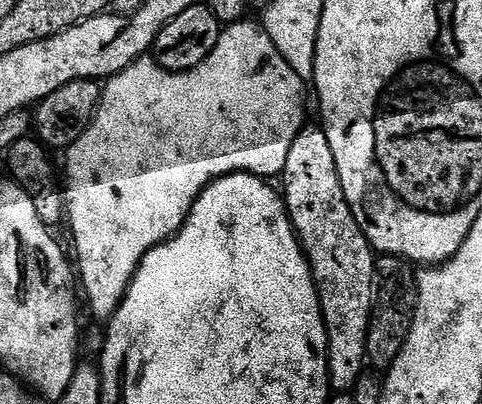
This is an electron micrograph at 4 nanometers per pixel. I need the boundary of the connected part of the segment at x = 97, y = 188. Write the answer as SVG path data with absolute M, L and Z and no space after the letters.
M243 19L235 22L234 24L227 24L223 28L220 39L216 43L216 47L212 50L206 58L202 60L196 67L191 69L183 69L181 71L175 71L172 69L166 69L164 66L159 65L157 60L153 56L147 55L145 57L138 58L137 61L127 67L124 71L120 71L116 76L109 78L105 82L102 90L102 101L98 105L98 110L94 116L94 121L86 128L84 135L80 135L80 139L76 139L68 148L65 150L66 153L66 181L64 177L64 193L66 189L66 213L70 216L70 229L74 232L74 249L78 252L78 261L76 257L76 273L80 278L80 289L86 297L90 300L90 309L98 317L103 319L109 319L114 316L115 311L120 307L120 303L126 297L126 292L130 289L130 282L134 279L134 272L138 269L139 263L144 259L144 255L149 249L154 248L156 245L161 245L162 242L170 240L179 229L182 228L186 223L187 217L190 215L190 209L196 203L196 199L200 196L203 189L214 180L215 177L226 177L229 173L255 173L258 177L264 177L267 179L274 179L279 176L282 172L282 168L288 163L288 151L292 151L292 143L296 139L296 135L301 129L307 124L308 118L306 118L306 85L307 82L300 75L296 75L296 71L288 65L288 59L284 59L284 55L280 53L276 47L276 43L268 36L265 29L262 28L261 24L257 20L249 21L249 19Z

